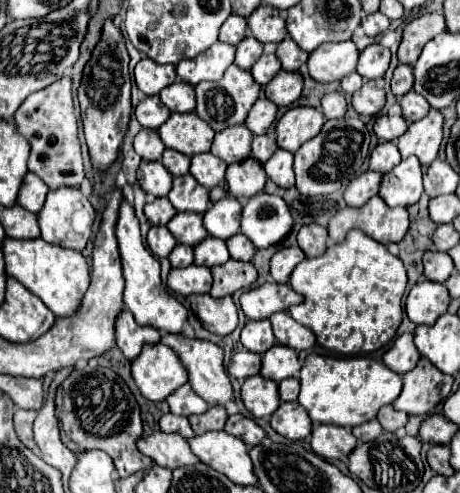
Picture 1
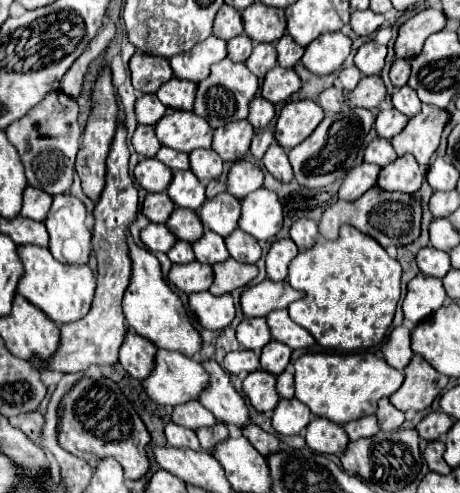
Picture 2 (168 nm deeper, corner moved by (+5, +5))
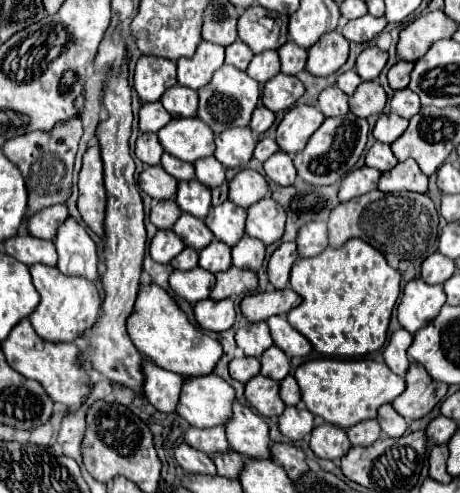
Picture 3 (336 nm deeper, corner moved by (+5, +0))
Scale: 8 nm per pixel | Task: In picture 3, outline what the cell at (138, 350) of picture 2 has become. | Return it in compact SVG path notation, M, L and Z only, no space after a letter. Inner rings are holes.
M150 359L142 361L142 375L144 375L142 383L144 399L162 413L174 413L182 385L180 375L158 367Z

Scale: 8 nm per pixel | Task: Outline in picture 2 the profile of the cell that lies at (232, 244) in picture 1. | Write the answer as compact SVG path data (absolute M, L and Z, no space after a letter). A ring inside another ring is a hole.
M236 228L226 238L226 248L234 260L244 262L244 264L256 264L262 256L262 248L260 248L258 240L240 228Z

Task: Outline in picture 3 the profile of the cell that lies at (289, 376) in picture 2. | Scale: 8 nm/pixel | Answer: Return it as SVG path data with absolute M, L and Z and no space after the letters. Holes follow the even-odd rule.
M288 375L284 381L280 381L280 397L286 405L298 405L302 401L300 387L292 375Z

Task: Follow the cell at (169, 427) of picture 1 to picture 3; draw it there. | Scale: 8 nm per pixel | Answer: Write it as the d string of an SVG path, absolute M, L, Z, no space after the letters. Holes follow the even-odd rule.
M180 443L174 449L174 455L176 455L176 461L180 463L180 467L184 469L184 473L210 473L210 475L216 473L216 467L210 461L210 457L200 453L198 449L192 449L186 443Z

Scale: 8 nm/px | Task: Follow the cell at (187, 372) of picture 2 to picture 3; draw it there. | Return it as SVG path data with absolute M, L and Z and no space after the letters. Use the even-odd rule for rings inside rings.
M202 375L202 377L188 377L182 383L180 399L176 405L176 415L186 419L194 427L212 427L212 425L224 425L228 417L232 415L232 405L234 401L234 389L218 375Z

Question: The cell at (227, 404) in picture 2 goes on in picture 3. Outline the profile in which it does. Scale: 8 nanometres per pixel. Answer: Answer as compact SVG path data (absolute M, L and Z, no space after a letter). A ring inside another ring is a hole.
M240 401L232 403L232 417L226 421L226 439L234 451L246 457L270 457L266 421Z

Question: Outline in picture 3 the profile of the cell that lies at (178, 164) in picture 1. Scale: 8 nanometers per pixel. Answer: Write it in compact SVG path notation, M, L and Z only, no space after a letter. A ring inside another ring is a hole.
M168 153L162 155L162 167L172 175L176 177L178 181L188 181L188 179L194 179L194 165L192 163L184 163Z

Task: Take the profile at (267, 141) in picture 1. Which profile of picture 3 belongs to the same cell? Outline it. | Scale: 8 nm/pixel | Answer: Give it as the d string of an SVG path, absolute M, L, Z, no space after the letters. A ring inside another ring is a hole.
M262 137L258 143L256 143L256 151L254 151L254 157L258 159L258 161L266 161L272 153L276 153L278 151L278 145L276 145L276 141L274 139L270 139L270 137Z

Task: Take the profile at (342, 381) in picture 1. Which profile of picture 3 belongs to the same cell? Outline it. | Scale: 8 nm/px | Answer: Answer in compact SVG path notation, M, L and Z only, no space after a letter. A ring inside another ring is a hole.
M308 359L294 371L294 377L308 411L342 429L350 429L366 419L376 419L378 407L392 403L404 391L404 377L374 359Z

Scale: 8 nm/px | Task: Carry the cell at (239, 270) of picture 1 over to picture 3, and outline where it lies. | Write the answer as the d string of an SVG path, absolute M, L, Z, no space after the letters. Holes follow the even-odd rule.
M230 267L228 271L216 273L216 285L210 293L210 299L220 301L220 299L226 299L226 297L244 295L244 293L256 289L256 285L258 285L256 273L252 273L248 269Z

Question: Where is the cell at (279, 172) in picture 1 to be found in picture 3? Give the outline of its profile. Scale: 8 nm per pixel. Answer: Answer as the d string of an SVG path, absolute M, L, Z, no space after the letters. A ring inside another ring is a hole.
M276 151L268 161L264 161L264 173L278 185L292 185L296 179L292 157L284 151Z

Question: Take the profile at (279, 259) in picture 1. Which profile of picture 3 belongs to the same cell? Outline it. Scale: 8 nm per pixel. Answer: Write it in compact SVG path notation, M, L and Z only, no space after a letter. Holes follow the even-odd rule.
M282 243L268 261L268 277L276 289L284 289L290 279L290 269L298 259L294 243Z

